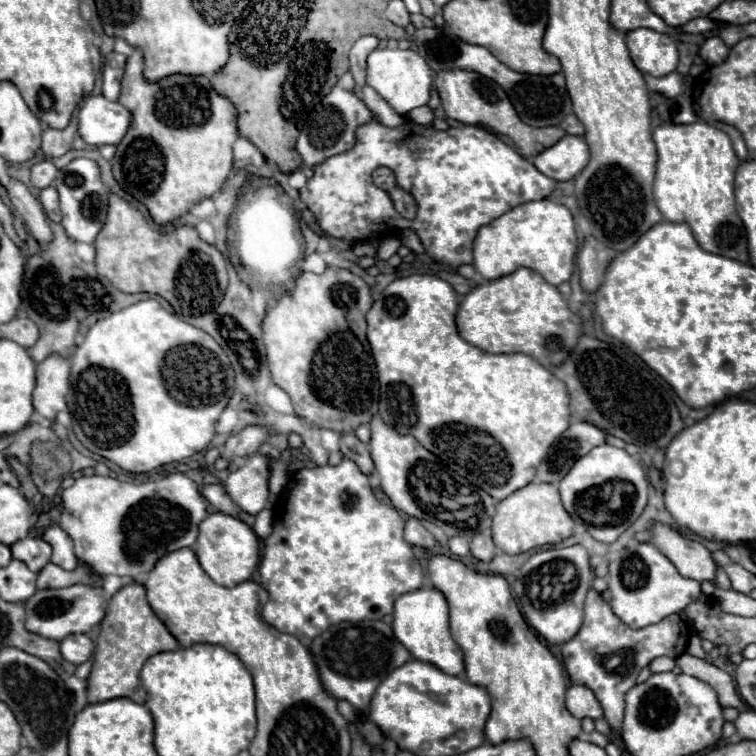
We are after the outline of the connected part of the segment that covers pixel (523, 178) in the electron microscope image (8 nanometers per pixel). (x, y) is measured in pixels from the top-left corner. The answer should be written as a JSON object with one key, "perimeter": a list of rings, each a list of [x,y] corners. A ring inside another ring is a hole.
{"perimeter":[[[374,118],[372,122],[358,128],[356,140],[358,142],[350,152],[332,156],[324,164],[314,168],[314,176],[300,190],[302,202],[316,216],[324,234],[342,238],[342,240],[364,242],[372,234],[380,234],[380,232],[396,234],[404,228],[410,228],[420,236],[420,242],[424,244],[426,252],[436,262],[448,264],[452,268],[472,262],[472,242],[474,242],[474,236],[480,226],[502,216],[510,208],[516,208],[518,204],[524,204],[530,200],[542,200],[542,198],[550,196],[556,186],[556,182],[548,176],[544,176],[530,160],[520,156],[516,150],[512,150],[508,144],[504,144],[500,138],[496,138],[492,132],[488,132],[486,128],[480,128],[480,126],[460,124],[460,126],[440,132],[432,126],[418,126],[416,122],[406,120],[398,128],[386,128]],[[378,166],[390,168],[396,176],[398,188],[402,188],[414,196],[414,200],[418,204],[418,214],[414,220],[402,218],[396,212],[388,192],[384,192],[372,184],[370,174]]]}

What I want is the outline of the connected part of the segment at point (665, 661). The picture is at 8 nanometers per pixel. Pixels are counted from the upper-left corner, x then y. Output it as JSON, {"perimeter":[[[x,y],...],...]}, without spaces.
{"perimeter":[[[660,656],[660,658],[654,658],[650,662],[652,672],[666,672],[666,670],[672,670],[672,668],[674,668],[674,660],[668,658],[668,656]]]}

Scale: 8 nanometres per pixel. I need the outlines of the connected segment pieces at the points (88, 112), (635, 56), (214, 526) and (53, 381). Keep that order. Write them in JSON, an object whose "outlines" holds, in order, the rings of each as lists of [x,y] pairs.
{"outlines":[[[[86,96],[80,108],[78,134],[90,146],[118,144],[130,126],[130,112],[104,96]]],[[[636,28],[626,32],[630,58],[640,72],[652,76],[666,76],[678,66],[676,42],[668,34],[650,28]]],[[[222,512],[210,514],[200,524],[200,534],[192,548],[198,554],[198,560],[200,560],[200,566],[204,568],[204,572],[220,586],[236,586],[240,582],[250,580],[252,572],[256,570],[256,566],[260,562],[258,536],[254,534],[254,530],[248,524],[244,524],[240,518],[228,516]]],[[[50,356],[36,366],[36,388],[32,394],[34,412],[46,420],[52,420],[58,412],[66,410],[66,394],[70,390],[70,366],[68,360],[62,356]]]]}

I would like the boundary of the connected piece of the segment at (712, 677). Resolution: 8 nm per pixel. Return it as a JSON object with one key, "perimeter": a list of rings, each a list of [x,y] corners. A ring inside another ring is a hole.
{"perimeter":[[[690,654],[678,656],[676,664],[682,668],[684,674],[690,674],[690,676],[696,676],[696,678],[708,682],[716,690],[718,702],[722,706],[732,706],[732,708],[744,710],[744,702],[740,700],[740,696],[736,692],[736,684],[728,672],[724,672],[722,668],[714,666],[708,660],[700,660],[700,658],[694,658]]]}

